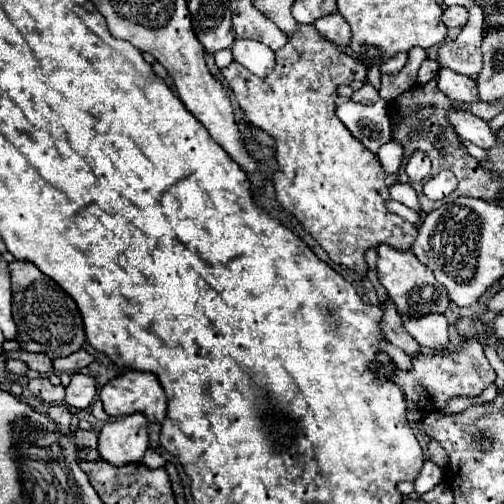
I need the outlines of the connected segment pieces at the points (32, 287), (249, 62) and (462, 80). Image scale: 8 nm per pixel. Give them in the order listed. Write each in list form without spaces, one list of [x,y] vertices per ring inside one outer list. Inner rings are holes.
[[[14,260],[8,268],[12,280],[12,314],[18,326],[16,340],[20,342],[20,348],[28,352],[42,352],[52,360],[80,350],[86,342],[86,332],[74,298],[60,290],[60,286],[42,274],[32,262]]]
[[[236,40],[232,56],[256,76],[266,76],[274,70],[274,52],[258,40]]]
[[[440,68],[438,76],[438,88],[452,100],[458,100],[458,102],[478,102],[478,86],[472,78],[468,76],[462,76],[462,74],[456,74],[448,68]]]

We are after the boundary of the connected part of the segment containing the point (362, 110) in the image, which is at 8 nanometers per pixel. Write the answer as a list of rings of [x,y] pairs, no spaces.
[[[382,98],[372,104],[346,100],[344,104],[338,104],[336,116],[350,130],[350,134],[360,140],[370,152],[376,152],[392,138],[388,102]]]

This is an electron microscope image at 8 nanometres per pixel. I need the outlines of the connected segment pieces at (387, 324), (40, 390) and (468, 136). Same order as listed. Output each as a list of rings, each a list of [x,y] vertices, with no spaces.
[[[386,298],[386,300],[380,304],[380,308],[382,308],[382,320],[380,320],[380,326],[382,326],[384,338],[386,338],[390,344],[402,348],[408,356],[420,354],[422,348],[420,348],[418,342],[404,330],[402,318],[398,316],[394,302],[390,302],[390,298]]]
[[[40,376],[40,378],[32,378],[28,382],[28,388],[34,396],[38,396],[40,400],[48,402],[48,404],[58,404],[64,400],[64,386],[54,386],[46,376]]]
[[[460,110],[450,112],[448,118],[462,140],[468,140],[468,142],[472,142],[480,148],[486,148],[486,150],[494,148],[496,134],[494,134],[494,130],[490,130],[488,122],[484,122],[482,118],[476,118],[474,114],[460,112]]]

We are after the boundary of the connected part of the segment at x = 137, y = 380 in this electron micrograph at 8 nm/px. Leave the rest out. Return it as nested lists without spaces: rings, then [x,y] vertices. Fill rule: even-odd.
[[[128,370],[112,378],[102,386],[100,400],[112,418],[144,412],[150,422],[162,422],[166,416],[166,394],[158,376],[150,372]]]

